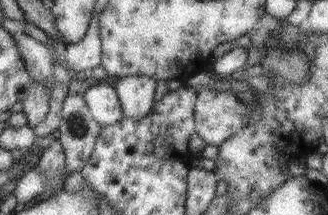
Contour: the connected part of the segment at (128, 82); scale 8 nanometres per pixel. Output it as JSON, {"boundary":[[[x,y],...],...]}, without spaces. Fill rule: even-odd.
{"boundary":[[[122,76],[116,84],[116,91],[119,95],[123,118],[138,121],[146,118],[150,110],[154,108],[156,93],[154,92],[158,85],[154,77],[144,76]]]}

